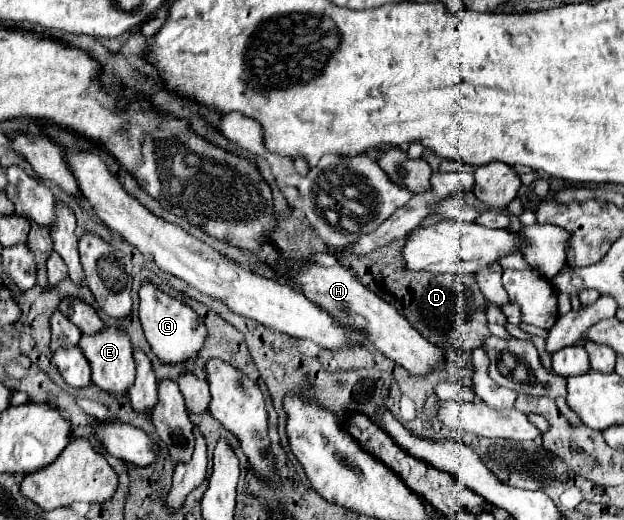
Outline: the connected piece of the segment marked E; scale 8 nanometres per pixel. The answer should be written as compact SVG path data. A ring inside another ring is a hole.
M104 327L102 331L94 333L94 335L86 335L82 333L78 347L82 349L84 357L88 359L90 367L92 367L92 381L102 389L102 391L110 391L110 393L126 393L128 385L134 381L134 359L132 359L132 345L130 345L130 337L124 329L118 327Z

